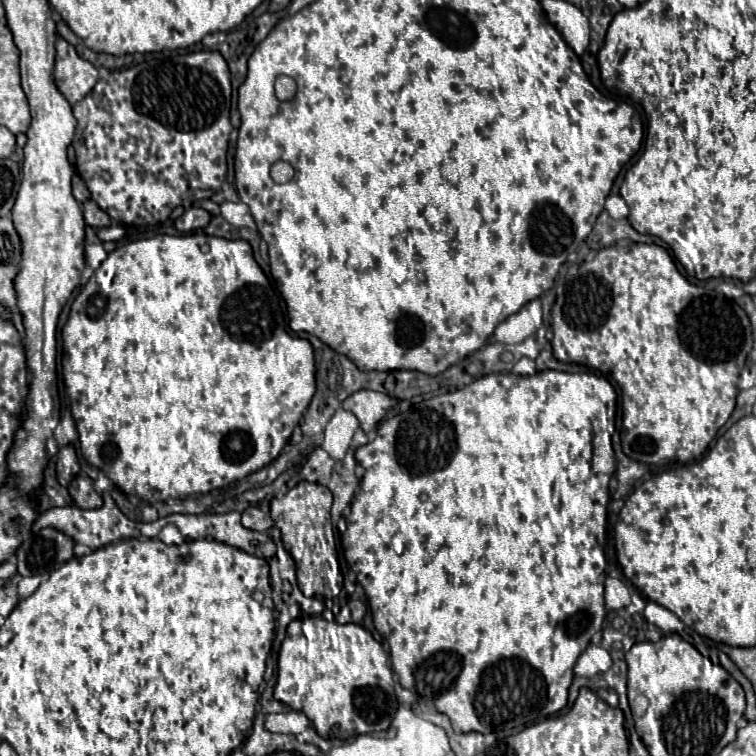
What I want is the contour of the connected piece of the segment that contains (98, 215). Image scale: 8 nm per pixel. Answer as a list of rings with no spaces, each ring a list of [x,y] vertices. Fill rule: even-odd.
[[[91,199],[83,203],[83,215],[85,215],[85,223],[91,225],[91,227],[107,227],[107,225],[111,225],[111,217],[105,211],[101,211],[97,207],[97,203],[93,203]]]

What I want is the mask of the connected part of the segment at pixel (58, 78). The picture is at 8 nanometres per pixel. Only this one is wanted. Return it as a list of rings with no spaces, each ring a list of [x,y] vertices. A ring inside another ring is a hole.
[[[57,37],[55,49],[55,83],[65,99],[73,105],[95,87],[99,81],[99,71],[87,59],[81,59],[75,47],[65,39]]]

